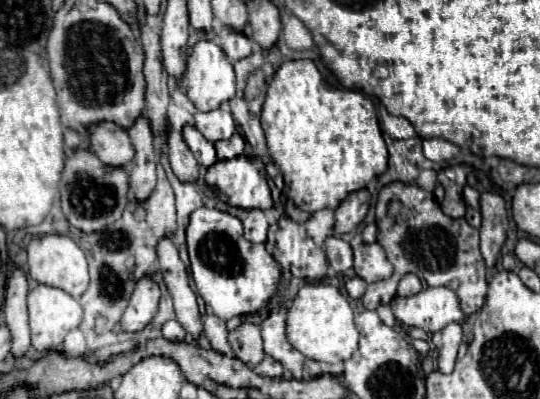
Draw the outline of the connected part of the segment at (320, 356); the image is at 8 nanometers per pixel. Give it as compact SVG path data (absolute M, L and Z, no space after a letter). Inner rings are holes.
M305 284L287 312L287 340L305 358L337 364L357 350L359 330L353 324L353 310L347 298L329 284Z

